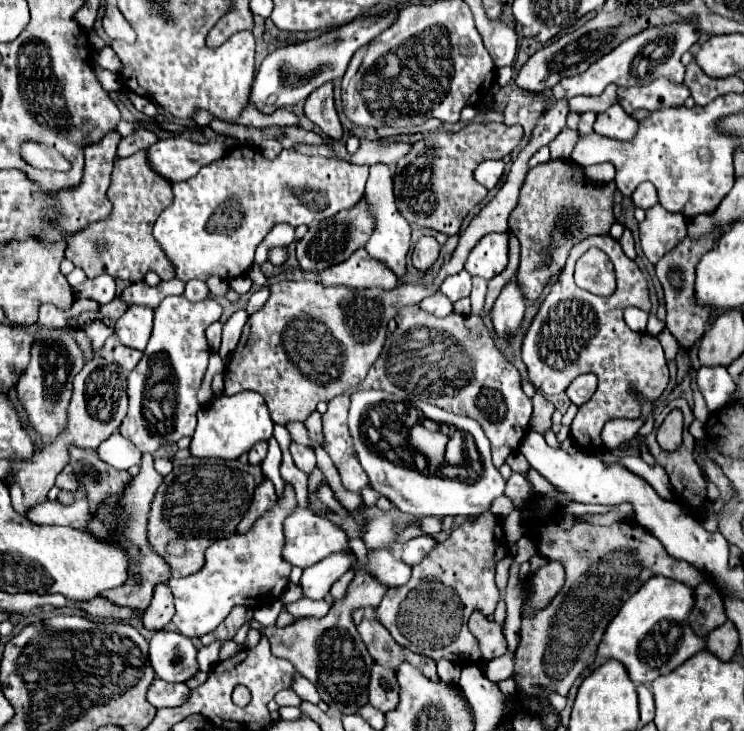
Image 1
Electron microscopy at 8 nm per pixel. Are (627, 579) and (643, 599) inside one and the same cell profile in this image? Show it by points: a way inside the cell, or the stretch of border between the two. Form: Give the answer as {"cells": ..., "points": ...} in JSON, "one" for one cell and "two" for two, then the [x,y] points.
{"cells":"two","points":[[597,655],[598,646],[608,624],[618,615],[622,606],[650,578],[657,575],[667,576],[693,589]]}

